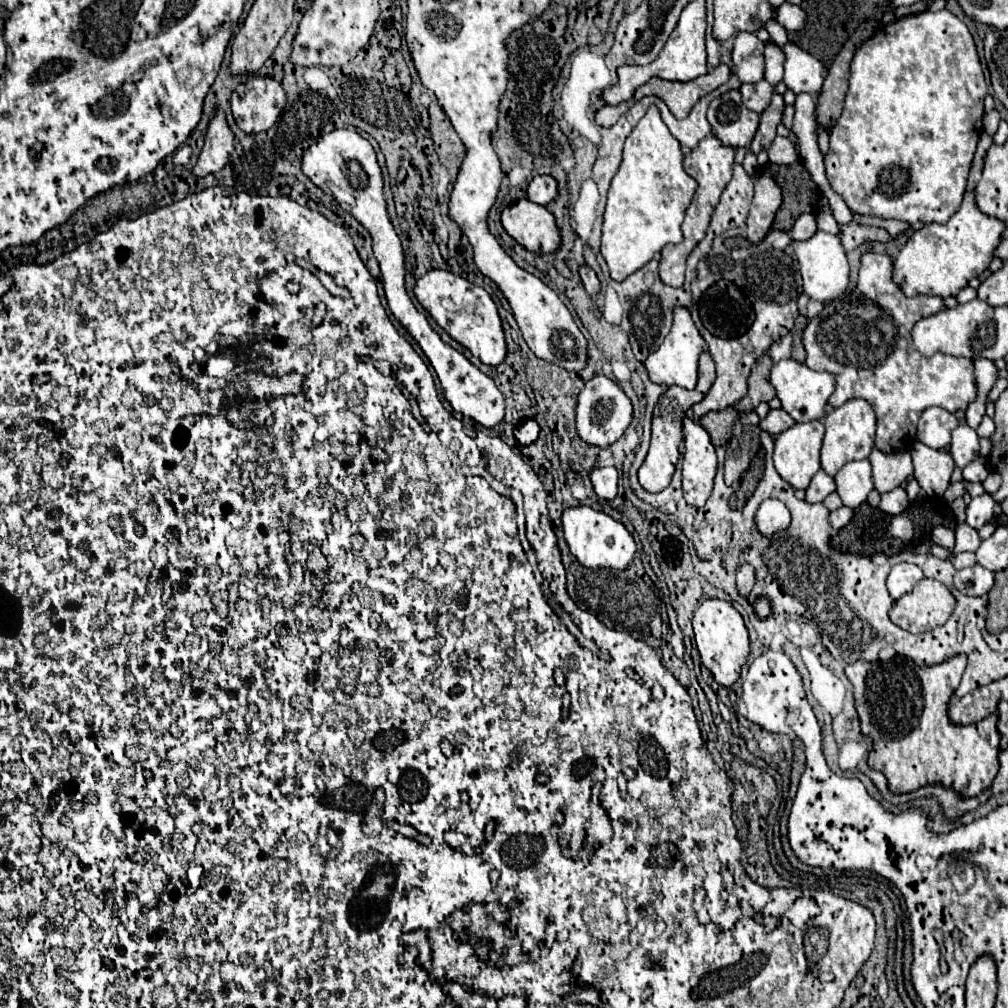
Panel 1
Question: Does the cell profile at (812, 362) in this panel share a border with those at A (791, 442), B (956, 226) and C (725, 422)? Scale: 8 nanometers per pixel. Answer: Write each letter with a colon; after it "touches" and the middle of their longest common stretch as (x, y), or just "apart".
A: apart
B: touches (903, 291)
C: apart

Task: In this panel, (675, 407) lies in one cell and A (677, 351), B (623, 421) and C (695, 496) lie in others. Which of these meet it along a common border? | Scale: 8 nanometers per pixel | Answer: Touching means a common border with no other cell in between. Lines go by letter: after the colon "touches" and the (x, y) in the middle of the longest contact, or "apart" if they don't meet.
A: touches (697, 377)
B: apart
C: touches (682, 437)

